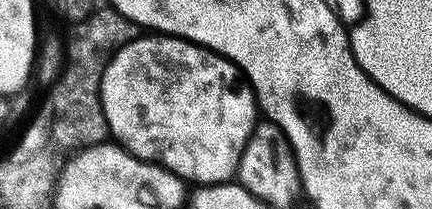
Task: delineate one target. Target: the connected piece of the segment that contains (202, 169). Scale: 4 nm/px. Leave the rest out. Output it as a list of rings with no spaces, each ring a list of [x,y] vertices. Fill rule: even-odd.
[[[156,32],[136,38],[134,42],[128,42],[123,49],[118,50],[110,58],[101,77],[101,103],[103,104],[103,112],[107,116],[110,135],[120,145],[124,146],[130,154],[133,154],[136,158],[142,158],[144,162],[155,162],[158,166],[165,167],[182,180],[194,178],[194,183],[197,184],[227,182],[236,175],[239,160],[243,156],[243,148],[259,121],[257,95],[254,94],[253,88],[249,85],[245,75],[238,70],[237,65],[232,60],[224,58],[221,54],[216,54],[213,50],[208,50],[205,46],[189,42],[185,38],[175,38],[172,34]]]

